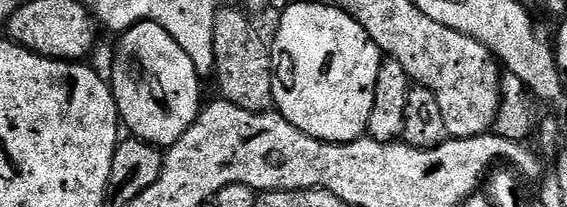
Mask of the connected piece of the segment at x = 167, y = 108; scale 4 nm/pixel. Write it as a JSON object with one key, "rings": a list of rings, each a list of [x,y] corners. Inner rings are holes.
{"rings":[[[143,21],[130,27],[125,33],[119,34],[120,46],[116,49],[116,58],[112,61],[112,77],[110,84],[116,106],[120,112],[123,128],[128,129],[133,138],[145,141],[147,145],[167,147],[174,144],[189,127],[195,123],[200,114],[202,100],[200,101],[200,84],[202,78],[197,73],[190,55],[182,51],[179,43],[172,38],[158,23]]]}

